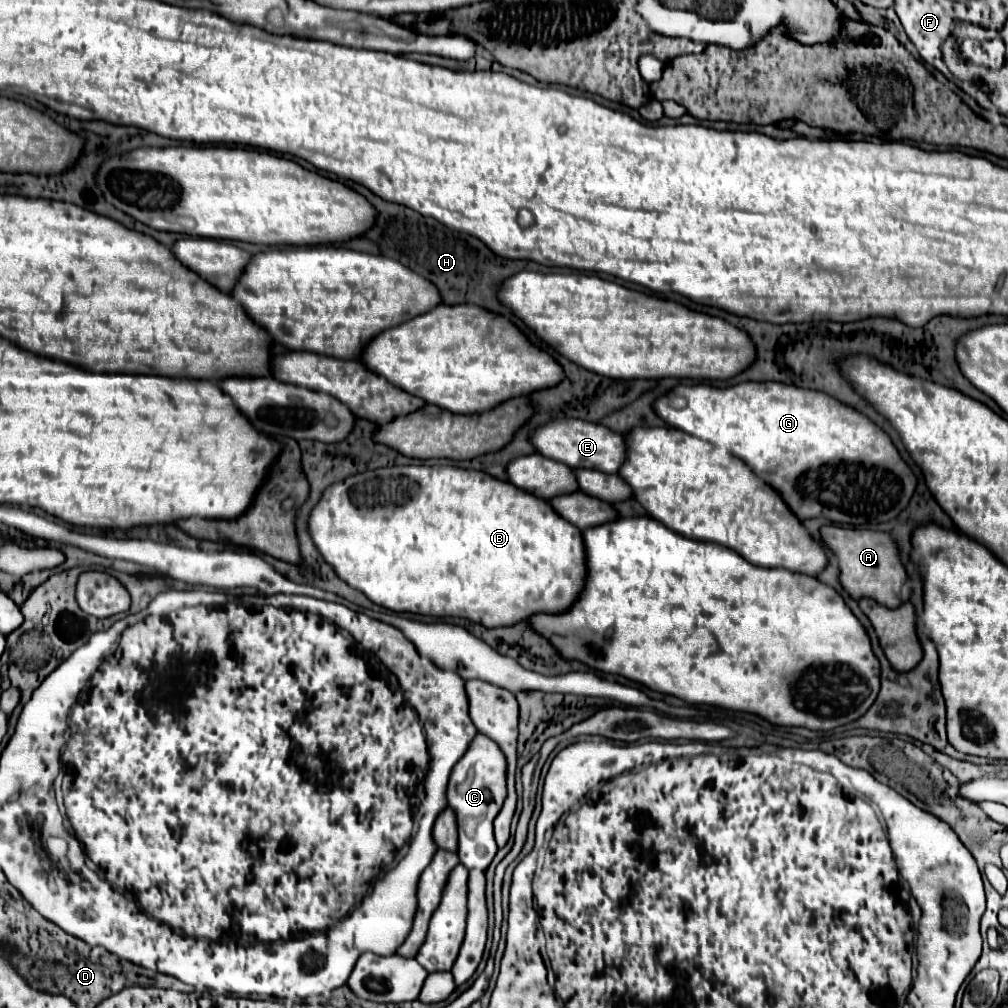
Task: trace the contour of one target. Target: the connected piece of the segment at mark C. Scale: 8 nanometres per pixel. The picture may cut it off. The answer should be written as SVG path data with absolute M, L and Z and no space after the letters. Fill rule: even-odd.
M477 733L469 743L469 749L453 767L447 799L457 811L459 823L459 859L467 869L481 867L487 869L497 853L497 843L493 839L493 819L501 811L507 797L507 761L499 745L483 733Z

